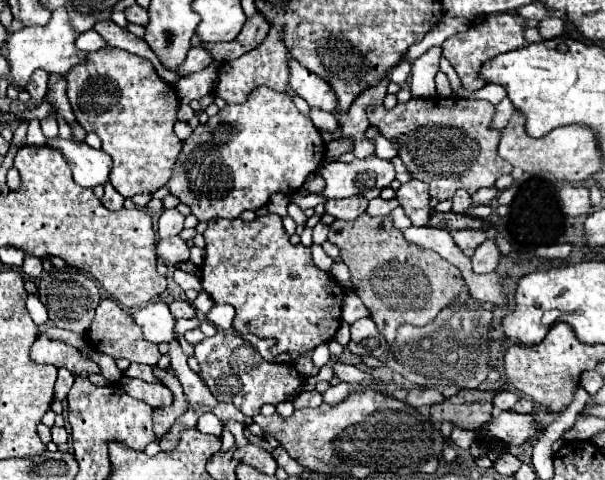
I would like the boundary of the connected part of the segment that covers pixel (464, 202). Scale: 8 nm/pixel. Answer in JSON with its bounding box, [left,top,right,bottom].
[453,190,473,212]

